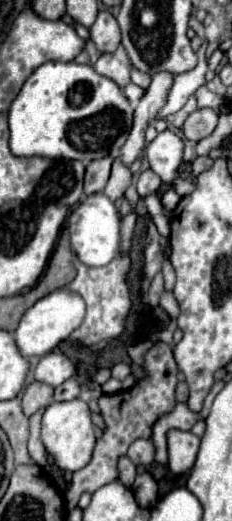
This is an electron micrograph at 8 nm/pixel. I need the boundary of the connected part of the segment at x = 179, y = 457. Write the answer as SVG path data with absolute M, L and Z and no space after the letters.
M172 428L168 434L168 468L172 474L182 476L188 474L190 468L194 466L198 448L200 448L200 438L194 436L192 432L176 430Z

